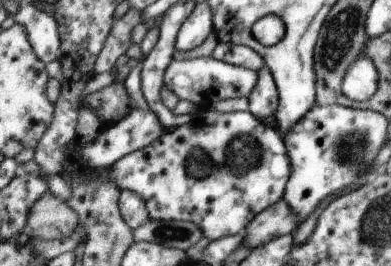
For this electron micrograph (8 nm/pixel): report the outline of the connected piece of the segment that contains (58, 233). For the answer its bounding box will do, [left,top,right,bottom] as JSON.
[25,190,79,239]

